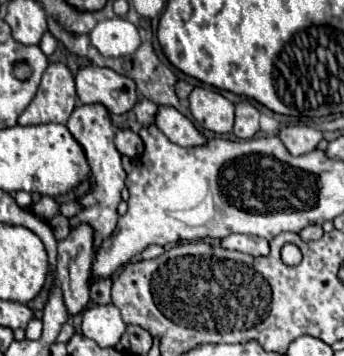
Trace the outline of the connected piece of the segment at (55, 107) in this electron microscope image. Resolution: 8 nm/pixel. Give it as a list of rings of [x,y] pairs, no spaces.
[[[50,63],[36,97],[18,117],[20,125],[66,123],[76,107],[74,77],[64,63]]]

